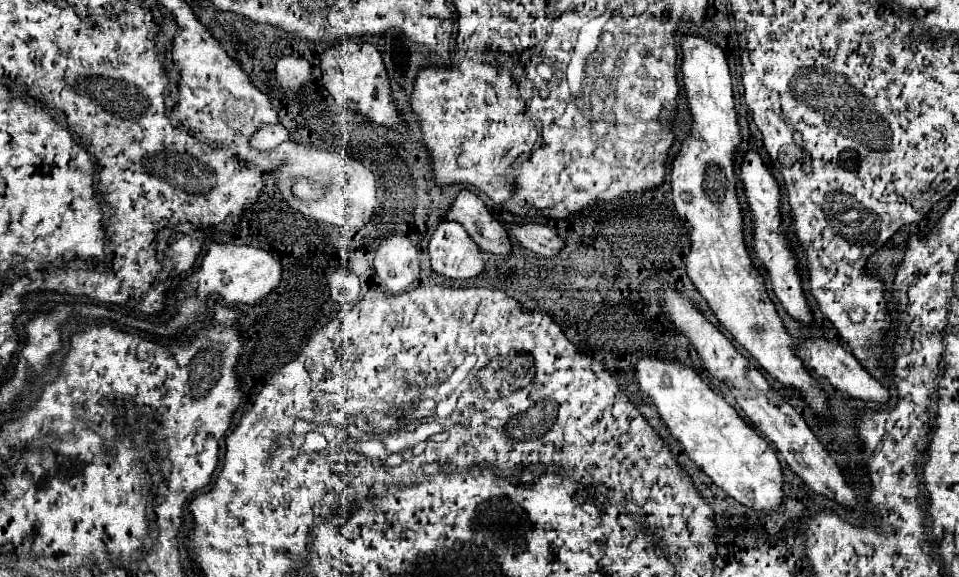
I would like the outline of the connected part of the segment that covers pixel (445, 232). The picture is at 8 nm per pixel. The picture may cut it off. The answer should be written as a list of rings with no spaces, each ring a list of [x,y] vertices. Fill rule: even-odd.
[[[442,220],[428,242],[432,270],[450,278],[472,278],[484,270],[476,242],[458,222]]]

